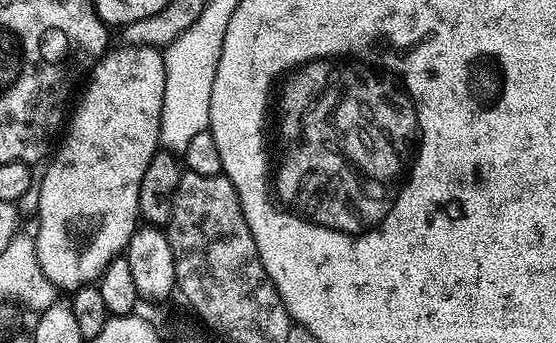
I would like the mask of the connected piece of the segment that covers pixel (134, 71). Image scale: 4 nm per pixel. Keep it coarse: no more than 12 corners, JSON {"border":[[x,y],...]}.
{"border":[[162,50],[106,52],[39,180],[39,263],[100,282],[139,228]]}

